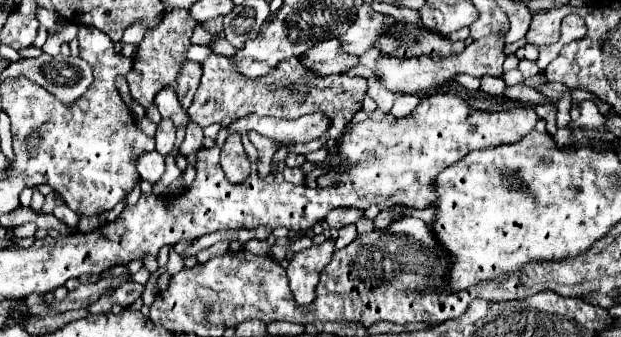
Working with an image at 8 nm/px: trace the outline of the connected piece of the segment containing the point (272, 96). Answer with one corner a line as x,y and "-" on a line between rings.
212,54
202,62
202,80
194,94
194,102
188,108
192,122
206,128
214,122
222,126
230,126
242,116
258,114
258,116
278,116
278,118
298,118
312,112
326,112
332,120
326,140
336,140
344,126
352,122
354,114
362,108
362,100
366,96
366,78
362,76
320,76
310,68
304,68
300,56
292,56
280,62
270,74
262,78
244,78
232,58

